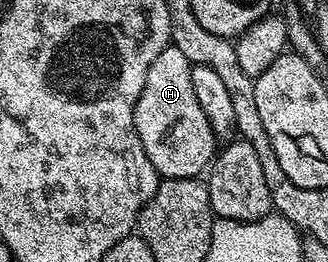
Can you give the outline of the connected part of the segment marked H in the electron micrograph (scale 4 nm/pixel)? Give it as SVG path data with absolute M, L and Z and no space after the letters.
M169 43L162 55L150 63L142 95L138 95L138 103L134 107L134 127L138 131L138 139L142 139L142 147L150 163L154 163L157 174L164 179L200 177L211 166L218 152L210 119L206 119L194 95L194 82L190 80L192 67L186 55Z

